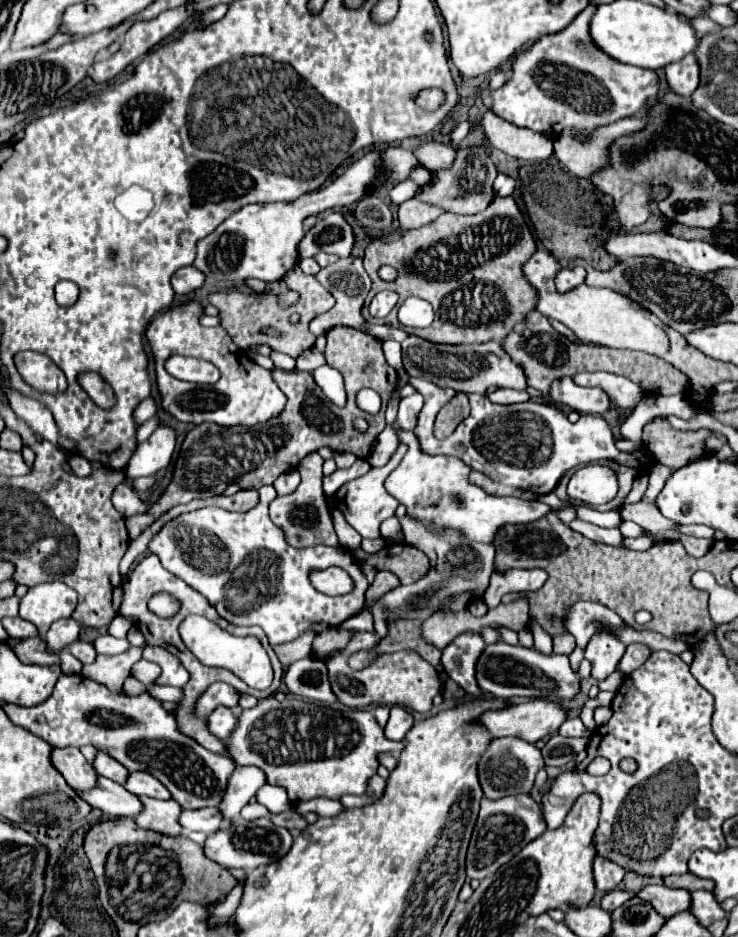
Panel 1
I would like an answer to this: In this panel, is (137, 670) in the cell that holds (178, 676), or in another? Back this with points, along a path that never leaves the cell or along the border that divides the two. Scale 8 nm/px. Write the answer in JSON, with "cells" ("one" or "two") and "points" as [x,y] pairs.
{"cells":"two","points":[[143,658],[146,659],[146,661],[157,663],[160,666],[160,676],[153,682],[153,685]]}

